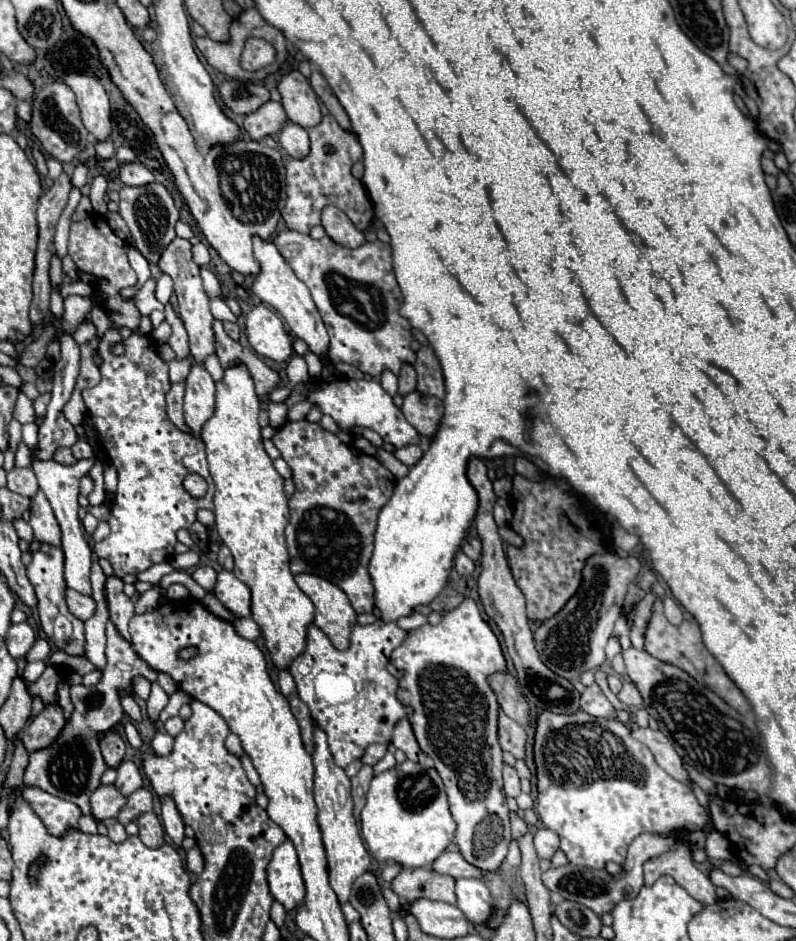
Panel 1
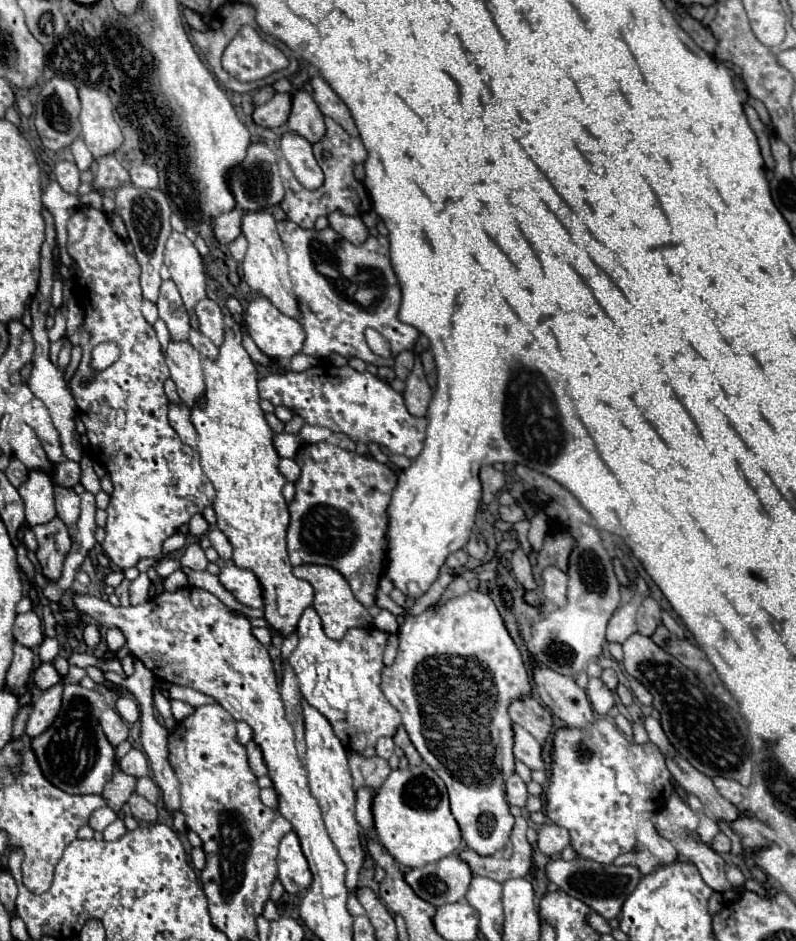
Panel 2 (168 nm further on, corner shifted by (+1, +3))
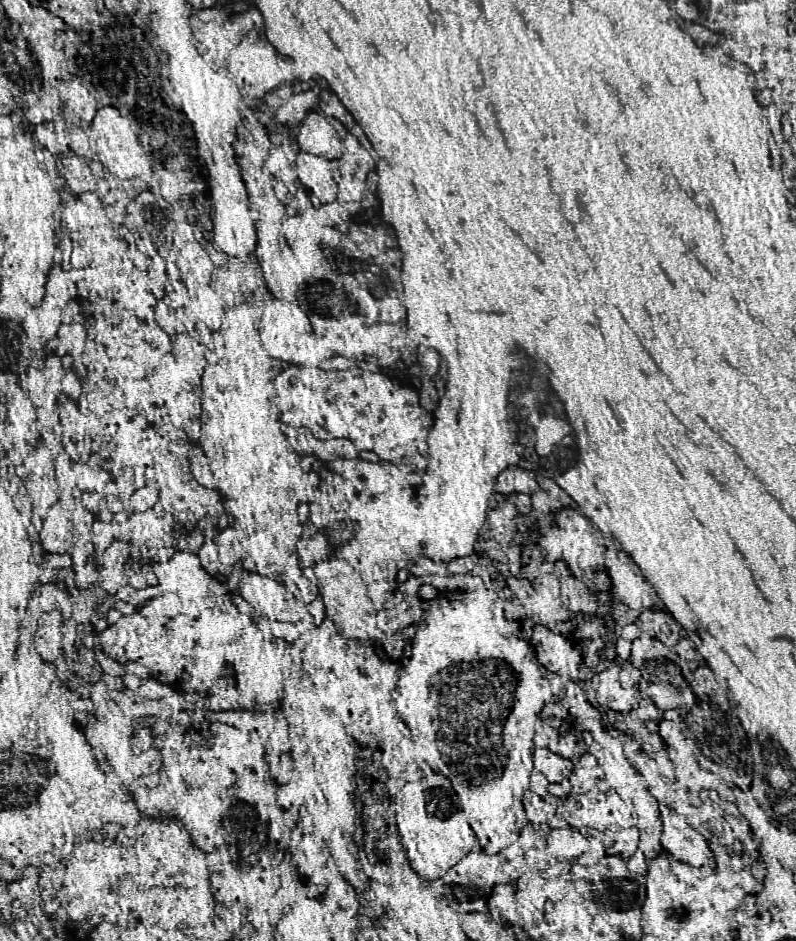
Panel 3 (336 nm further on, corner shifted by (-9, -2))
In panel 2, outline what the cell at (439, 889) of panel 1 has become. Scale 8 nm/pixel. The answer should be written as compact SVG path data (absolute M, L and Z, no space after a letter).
M457 853L439 859L437 863L425 865L423 869L411 869L405 873L405 881L425 901L441 907L457 903L465 897L473 873L467 861L459 859Z

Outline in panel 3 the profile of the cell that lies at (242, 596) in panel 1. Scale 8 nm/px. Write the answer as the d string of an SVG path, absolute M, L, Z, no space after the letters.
M243 572L237 590L257 614L269 620L299 622L308 613L306 606L299 604L283 584L261 572Z

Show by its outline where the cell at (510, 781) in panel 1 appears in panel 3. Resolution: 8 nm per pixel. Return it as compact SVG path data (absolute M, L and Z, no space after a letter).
M527 792L525 794L525 812L527 812L527 818L533 822L533 824L541 824L547 820L547 814L545 814L545 798L541 798L539 794L535 792Z

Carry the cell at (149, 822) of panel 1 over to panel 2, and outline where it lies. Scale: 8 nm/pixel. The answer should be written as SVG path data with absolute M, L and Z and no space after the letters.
M131 793L127 803L129 803L129 809L131 809L135 819L139 819L143 823L155 823L157 821L157 807L153 803L149 803L145 797Z

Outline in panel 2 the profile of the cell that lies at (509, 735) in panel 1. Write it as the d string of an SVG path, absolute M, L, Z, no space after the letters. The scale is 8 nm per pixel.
M513 725L513 731L515 731L515 747L513 747L515 757L523 761L529 769L543 769L545 763L541 759L541 743L519 725Z

